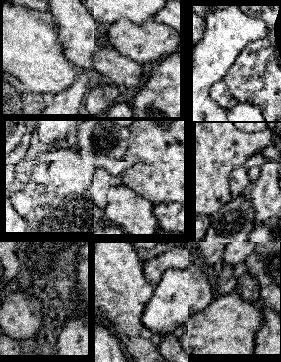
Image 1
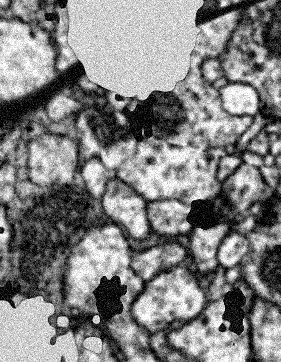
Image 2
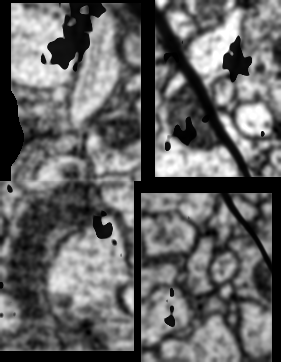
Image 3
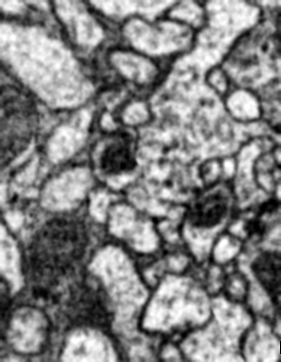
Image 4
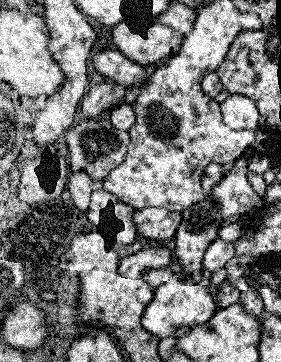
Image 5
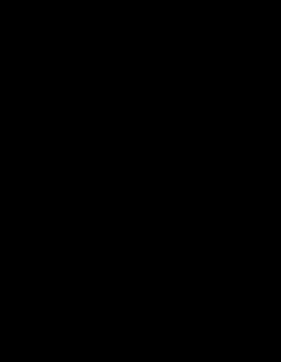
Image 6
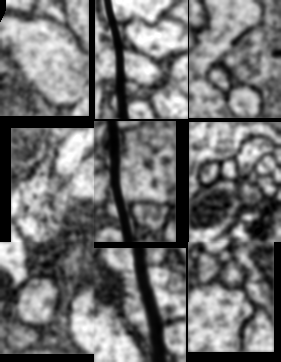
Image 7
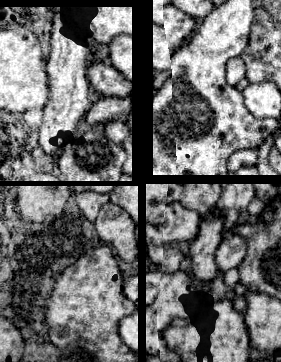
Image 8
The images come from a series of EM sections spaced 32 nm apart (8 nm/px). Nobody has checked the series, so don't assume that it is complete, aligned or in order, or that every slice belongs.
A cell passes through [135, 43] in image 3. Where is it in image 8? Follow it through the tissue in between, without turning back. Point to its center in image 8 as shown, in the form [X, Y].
[108, 82]

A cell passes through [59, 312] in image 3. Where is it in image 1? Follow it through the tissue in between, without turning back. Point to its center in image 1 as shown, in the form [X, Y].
[115, 289]

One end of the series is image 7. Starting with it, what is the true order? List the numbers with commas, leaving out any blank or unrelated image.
7, 4, 1, 5, 2, 8, 3

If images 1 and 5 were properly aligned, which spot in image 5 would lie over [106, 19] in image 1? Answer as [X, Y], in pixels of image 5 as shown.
[111, 21]

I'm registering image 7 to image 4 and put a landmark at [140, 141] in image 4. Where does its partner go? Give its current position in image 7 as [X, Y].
[125, 143]

